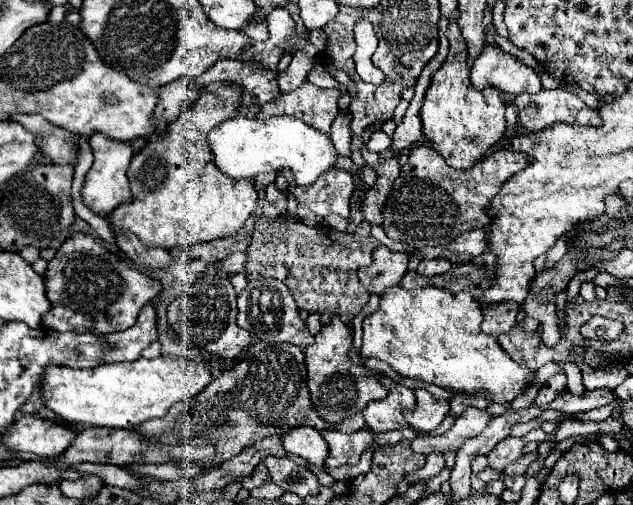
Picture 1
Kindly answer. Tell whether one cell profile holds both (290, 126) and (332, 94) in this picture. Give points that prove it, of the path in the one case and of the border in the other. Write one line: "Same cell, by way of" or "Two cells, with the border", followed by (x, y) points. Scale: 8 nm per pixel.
Two cells, with the border (268, 116), (289, 115), (292, 117), (297, 117), (298, 119), (305, 121), (306, 125), (314, 126), (314, 129), (319, 129), (320, 131), (329, 134)

